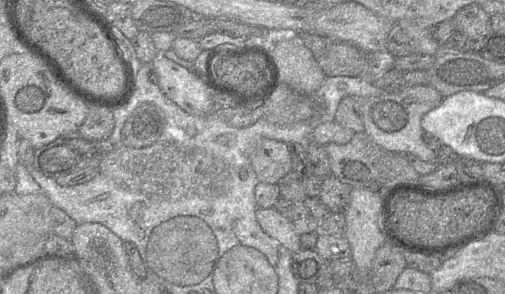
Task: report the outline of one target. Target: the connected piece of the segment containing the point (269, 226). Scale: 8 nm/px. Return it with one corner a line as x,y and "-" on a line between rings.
258,207
256,219
266,234
279,241
292,254
301,249
300,237
294,230
293,221
283,217
275,208

